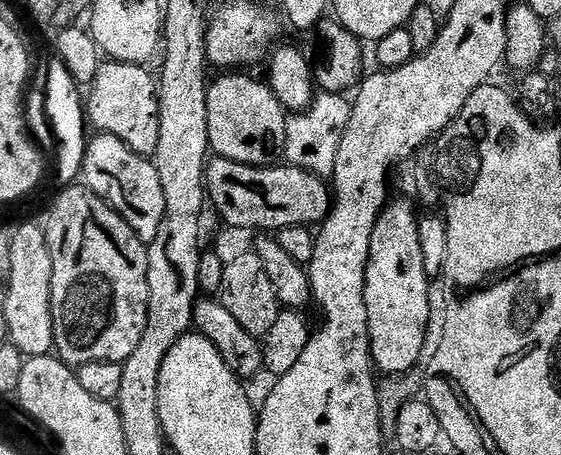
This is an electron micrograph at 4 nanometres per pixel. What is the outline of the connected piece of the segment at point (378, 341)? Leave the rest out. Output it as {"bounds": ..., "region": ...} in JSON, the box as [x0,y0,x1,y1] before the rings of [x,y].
{"bounds":[366,200,432,374],"region":[[[389,200],[374,227],[366,271],[366,311],[370,323],[372,360],[381,374],[413,372],[425,356],[432,301],[428,298],[430,278],[424,270],[422,243],[418,243],[418,213],[408,201]]]}

